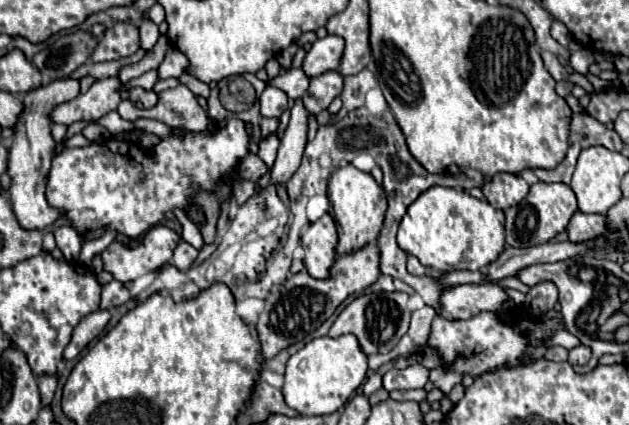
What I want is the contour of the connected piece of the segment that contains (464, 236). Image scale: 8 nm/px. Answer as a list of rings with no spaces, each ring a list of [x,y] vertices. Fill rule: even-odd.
[[[431,187],[421,193],[403,215],[397,233],[399,247],[415,255],[425,267],[451,271],[479,271],[499,257],[505,245],[503,211],[493,209],[487,201],[479,201],[465,191],[449,187]]]

